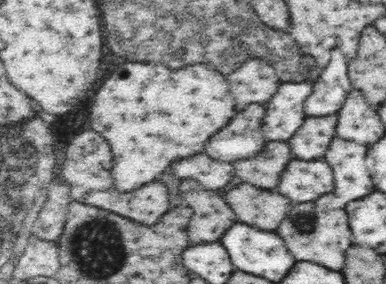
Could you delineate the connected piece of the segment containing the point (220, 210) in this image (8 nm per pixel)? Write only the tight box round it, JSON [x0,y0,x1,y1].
[180,180,236,244]

